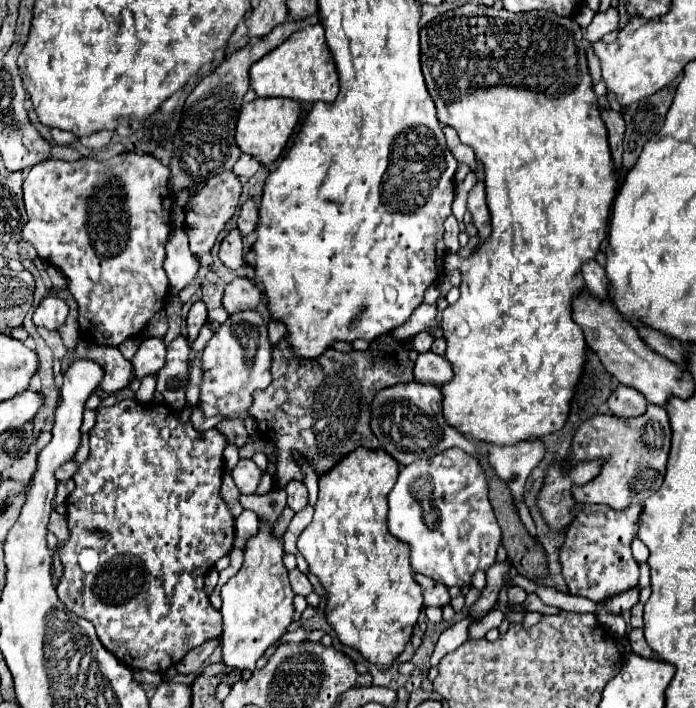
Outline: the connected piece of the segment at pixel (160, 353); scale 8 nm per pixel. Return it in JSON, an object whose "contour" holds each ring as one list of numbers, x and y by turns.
{"contour":[[143,339,143,343,139,345,137,355,133,357,133,369,135,375,141,379,145,375,149,375,149,369,161,369,165,365,165,345,161,339]]}

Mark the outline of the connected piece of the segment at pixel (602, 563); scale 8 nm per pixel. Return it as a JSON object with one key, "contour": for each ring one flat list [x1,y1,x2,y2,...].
{"contour":[[579,505,559,555,561,573,571,595,581,595,599,603,637,587,639,565,631,555,631,541,637,537,635,529,641,509,641,505,629,505,623,511,615,511,607,505]]}

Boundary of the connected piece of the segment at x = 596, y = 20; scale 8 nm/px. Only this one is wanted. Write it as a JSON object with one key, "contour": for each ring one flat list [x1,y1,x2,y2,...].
{"contour":[[611,7,593,17,589,27,585,29,585,39,593,43,593,41,599,41,605,33,611,33,617,29,619,29,619,11,615,7]]}

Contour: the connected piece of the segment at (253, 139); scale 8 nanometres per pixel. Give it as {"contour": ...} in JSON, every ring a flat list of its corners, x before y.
{"contour":[[257,97,255,101,243,105,239,119,237,119,235,141,243,153,255,157,261,165,271,165,285,149,285,145,299,121,299,115,301,115,301,105,293,99,277,99,277,97,261,99,261,97]]}

